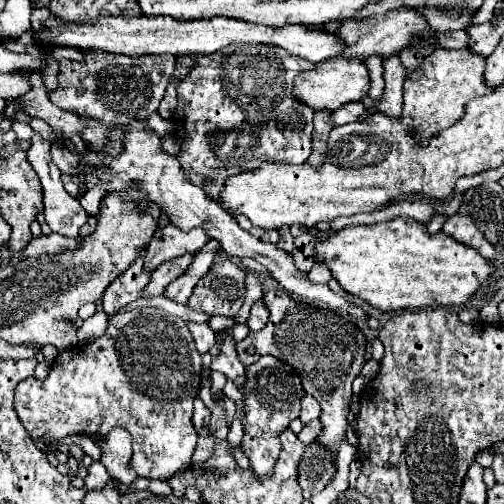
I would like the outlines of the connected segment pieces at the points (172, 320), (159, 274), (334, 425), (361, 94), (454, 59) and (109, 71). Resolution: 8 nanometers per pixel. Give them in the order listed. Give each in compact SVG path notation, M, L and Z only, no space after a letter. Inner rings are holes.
M144 307L144 309L132 309L132 311L122 311L118 315L112 315L110 321L108 321L108 329L102 337L90 341L90 343L82 343L82 345L76 345L72 349L66 349L62 351L52 367L50 367L50 373L46 379L36 379L36 377L28 377L24 381L18 383L16 387L16 397L14 397L14 409L18 413L18 419L22 421L22 425L26 427L26 431L32 435L32 439L54 439L54 441L60 441L64 439L66 435L76 435L76 433L82 433L82 435L90 435L90 437L106 437L114 427L124 427L128 429L128 433L132 435L132 443L134 443L134 453L132 453L132 459L130 459L130 467L140 475L140 477L148 477L148 479L170 479L176 471L184 469L192 455L194 455L194 449L196 449L196 441L198 441L198 433L192 425L192 401L194 397L198 395L198 387L200 387L200 381L202 381L202 357L200 353L196 351L196 345L194 345L194 337L190 335L186 323L180 319L180 317L174 317L174 315L168 315L164 313L162 309L154 309L154 307Z
M188 253L188 255L182 255L182 257L176 257L176 259L170 259L170 261L164 261L150 277L150 283L146 285L146 289L142 291L142 297L154 297L154 295L162 295L166 285L170 281L174 281L176 277L180 277L192 263L194 255Z
M268 289L264 291L264 303L270 311L268 325L258 331L250 333L244 341L236 345L238 359L248 367L252 365L252 355L246 355L246 347L254 345L258 355L274 355L284 363L292 365L302 379L304 391L312 395L322 405L322 433L318 435L318 443L338 457L340 443L346 437L348 427L348 411L350 411L350 397L352 397L352 381L360 375L364 365L366 353L366 339L356 323L344 319L342 315L316 305L298 303L292 299L284 289Z
M332 57L326 59L324 63L316 63L312 71L306 71L296 77L294 81L294 97L300 99L302 103L310 105L314 111L320 109L330 109L336 111L338 107L352 103L352 101L362 101L370 93L370 71L366 67L364 59L344 59L344 57Z
M436 49L418 71L414 71L404 81L404 117L414 119L416 133L422 141L428 141L438 131L456 123L462 113L464 105L474 97L484 97L492 89L484 85L484 63L486 59L474 51L450 51L450 49Z
M82 51L84 61L72 59L56 59L60 73L58 73L58 87L48 93L50 101L70 113L78 115L92 115L92 119L100 119L100 123L108 125L128 125L132 119L148 119L152 113L158 111L158 103L164 97L168 81L174 73L176 57L174 55L112 55L106 51Z

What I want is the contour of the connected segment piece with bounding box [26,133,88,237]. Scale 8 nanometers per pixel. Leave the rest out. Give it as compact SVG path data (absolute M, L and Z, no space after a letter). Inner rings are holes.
M34 133L32 137L32 147L30 151L26 153L30 165L34 167L34 171L38 173L40 177L40 183L42 183L42 189L44 189L44 213L46 213L46 223L50 225L50 229L54 233L60 233L60 235L66 235L66 237L78 237L78 231L80 227L86 223L88 219L88 213L82 209L80 201L74 199L62 185L60 181L60 169L52 163L50 159L50 141L44 141L38 133Z

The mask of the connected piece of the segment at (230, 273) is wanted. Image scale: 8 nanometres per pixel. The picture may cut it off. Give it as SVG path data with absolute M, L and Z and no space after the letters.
M230 259L216 261L196 283L188 307L206 315L234 317L244 303L246 271Z

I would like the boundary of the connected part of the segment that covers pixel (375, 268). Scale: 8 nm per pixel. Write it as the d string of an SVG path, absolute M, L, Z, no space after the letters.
M412 217L344 227L316 245L316 259L328 263L332 277L348 293L380 311L464 305L496 273L496 267L474 247L452 239L444 231L428 233L426 225Z

